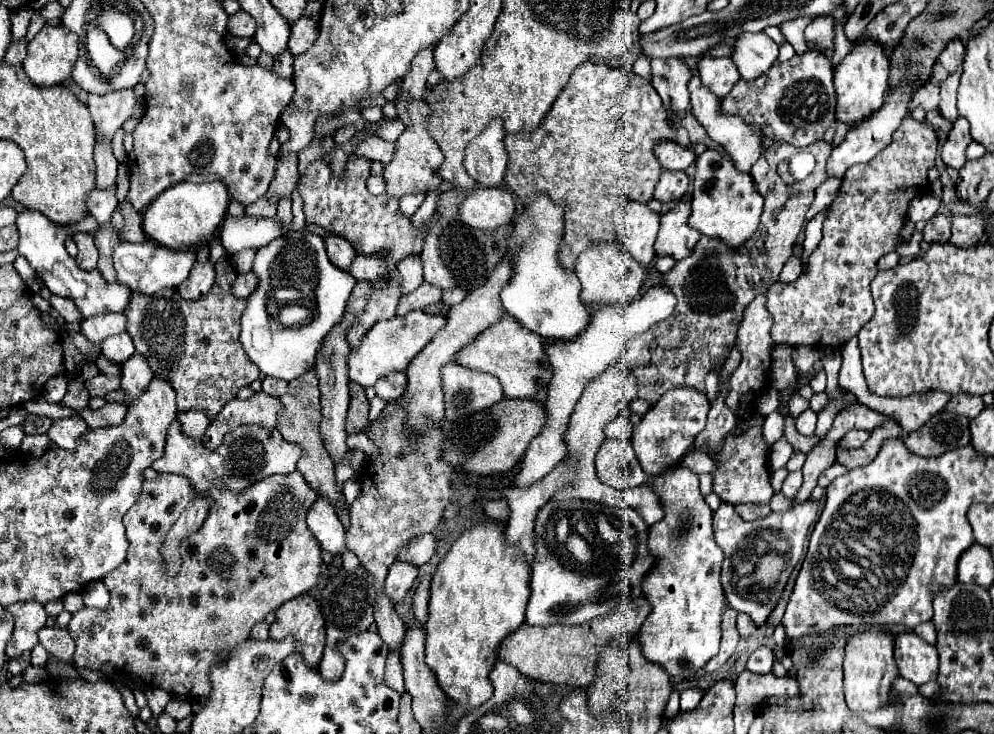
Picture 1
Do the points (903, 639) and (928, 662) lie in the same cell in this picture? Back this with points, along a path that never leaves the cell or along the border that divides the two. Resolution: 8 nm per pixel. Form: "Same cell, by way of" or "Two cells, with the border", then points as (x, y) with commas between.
Same cell, by way of (913, 639), (924, 664)

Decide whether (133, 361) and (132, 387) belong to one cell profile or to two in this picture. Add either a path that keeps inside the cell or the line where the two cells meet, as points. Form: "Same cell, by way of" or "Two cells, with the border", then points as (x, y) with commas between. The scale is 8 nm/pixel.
Same cell, by way of (128, 381)

